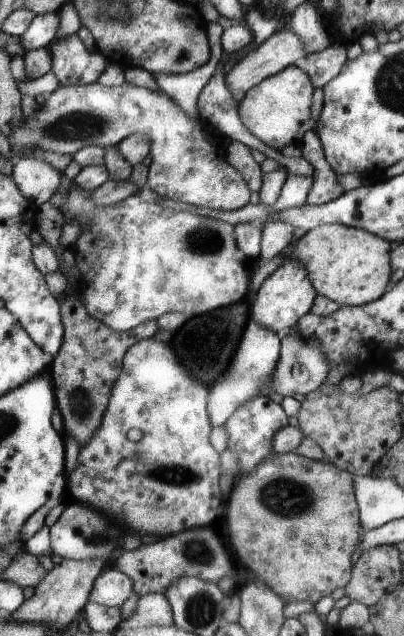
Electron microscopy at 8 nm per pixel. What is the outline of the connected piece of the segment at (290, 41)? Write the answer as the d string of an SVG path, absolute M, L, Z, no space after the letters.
M290 28L274 31L257 48L246 57L237 61L232 70L226 74L226 86L228 90L242 90L245 94L258 84L263 78L276 74L286 66L292 65L295 60L307 54L301 38Z

